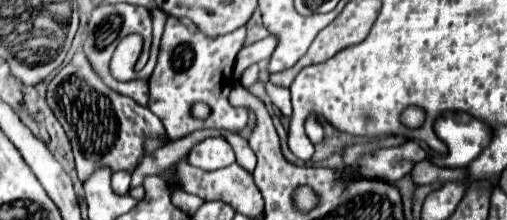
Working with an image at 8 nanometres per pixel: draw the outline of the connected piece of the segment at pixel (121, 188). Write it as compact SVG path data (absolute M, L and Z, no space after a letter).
M122 171L114 173L114 175L112 175L112 191L114 191L116 195L126 195L128 189L130 189L130 175L126 175L126 173L122 173Z

